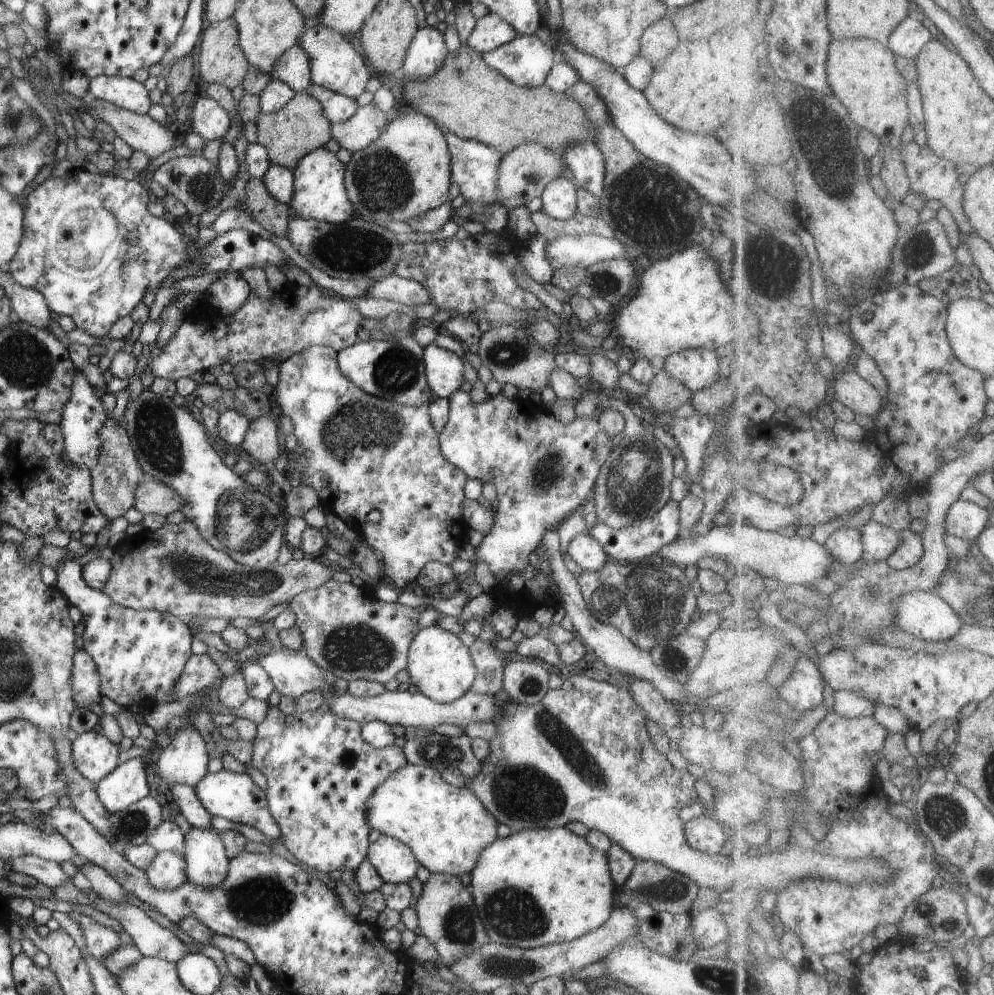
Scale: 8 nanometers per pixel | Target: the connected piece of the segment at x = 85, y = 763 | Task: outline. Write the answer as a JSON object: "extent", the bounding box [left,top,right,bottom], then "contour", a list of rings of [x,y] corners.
{"extent":[72,730,120,783],"contour":[[[94,730],[76,734],[72,751],[76,769],[89,782],[98,783],[118,767],[120,746]]]}

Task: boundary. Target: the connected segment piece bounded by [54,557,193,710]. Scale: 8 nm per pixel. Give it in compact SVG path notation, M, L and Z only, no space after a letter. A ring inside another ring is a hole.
M78 557L64 562L62 566L54 568L54 570L58 574L55 587L69 601L70 606L76 607L84 616L86 628L82 634L84 638L83 650L90 654L98 670L102 696L106 696L120 707L128 710L140 709L142 702L144 708L148 708L150 704L154 703L172 703L171 693L182 677L188 660L193 656L191 652L193 634L185 620L156 610L141 609L136 611L129 607L116 605L103 591L88 587L88 584L83 580Z

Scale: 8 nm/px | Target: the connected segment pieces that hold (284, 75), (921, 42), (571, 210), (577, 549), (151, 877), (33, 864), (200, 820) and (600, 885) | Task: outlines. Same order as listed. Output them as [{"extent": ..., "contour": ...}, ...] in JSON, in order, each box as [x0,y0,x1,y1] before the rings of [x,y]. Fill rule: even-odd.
[{"extent":[271,45,311,93],"contour":[[[299,45],[292,46],[280,56],[271,77],[288,84],[294,93],[306,91],[311,86],[309,63],[306,52]]]},{"extent":[888,18,935,58],"contour":[[[908,18],[892,36],[888,44],[896,52],[896,55],[918,58],[922,50],[935,39],[932,30],[922,22],[921,18]]]},{"extent":[540,175,577,220],"contour":[[[562,175],[552,180],[540,196],[541,212],[557,220],[569,219],[577,211],[577,188]]]},{"extent":[567,532,610,571],"contour":[[[586,532],[575,536],[568,546],[567,553],[571,560],[586,571],[601,570],[610,560],[600,542]]]},{"extent":[144,851,186,891],"contour":[[[175,851],[156,854],[152,863],[144,870],[148,883],[158,891],[172,891],[186,882],[184,858]]]},{"extent":[8,855,71,889],"contour":[[[25,855],[8,862],[11,864],[12,871],[30,876],[34,881],[52,889],[63,886],[71,879],[61,867],[61,864],[35,855]]]},{"extent":[170,785,213,830],"contour":[[[176,785],[170,787],[172,796],[178,804],[181,816],[197,830],[213,830],[211,815],[196,797],[195,788],[189,785]]]},{"extent":[468,826,617,949],"contour":[[[565,826],[555,827],[554,829],[529,829],[513,833],[507,838],[496,838],[494,843],[490,843],[488,847],[485,847],[478,856],[476,865],[470,872],[470,885],[468,888],[471,890],[474,905],[490,942],[508,947],[519,947],[520,949],[534,949],[553,943],[564,943],[585,936],[608,922],[611,913],[617,907],[617,886],[612,881],[607,858],[590,846],[586,838],[576,836]]]}]

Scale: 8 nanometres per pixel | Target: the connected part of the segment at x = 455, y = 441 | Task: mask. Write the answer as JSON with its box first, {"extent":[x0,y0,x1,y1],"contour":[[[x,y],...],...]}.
{"extent":[439,390,616,584],"contour":[[[458,390],[447,400],[449,401],[449,418],[444,429],[439,432],[439,446],[442,455],[447,459],[447,462],[452,464],[452,466],[459,469],[461,472],[464,472],[467,479],[477,479],[483,484],[492,483],[496,487],[496,492],[498,493],[498,510],[496,510],[496,517],[494,517],[494,526],[492,526],[492,530],[484,536],[482,543],[475,548],[474,563],[477,563],[477,560],[486,563],[488,570],[494,575],[498,584],[500,584],[509,575],[522,575],[527,570],[527,567],[530,566],[530,555],[541,544],[544,534],[547,534],[553,529],[557,530],[558,526],[566,521],[566,518],[569,518],[578,510],[581,510],[592,498],[598,474],[600,474],[602,466],[607,462],[608,456],[616,444],[611,436],[604,431],[599,420],[594,420],[592,416],[576,416],[574,422],[564,424],[564,422],[560,422],[558,418],[555,418],[552,413],[545,410],[543,410],[543,416],[540,416],[540,414],[535,414],[534,410],[520,408],[520,404],[515,399],[508,400],[501,396],[489,396],[481,404],[474,404],[469,394],[462,390]]]}

